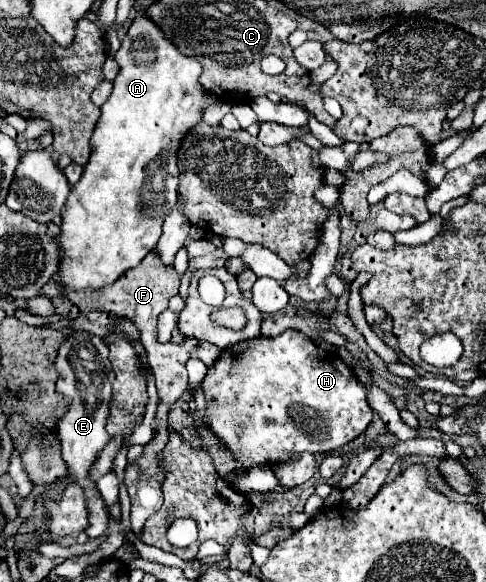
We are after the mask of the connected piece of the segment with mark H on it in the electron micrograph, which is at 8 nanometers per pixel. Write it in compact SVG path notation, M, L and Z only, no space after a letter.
M289 329L279 337L257 337L223 349L207 371L203 395L207 429L233 453L243 471L249 471L255 465L273 467L275 463L289 461L295 453L327 453L339 449L361 435L373 419L367 393L351 367L345 365L335 351L319 349L305 333L295 329Z

